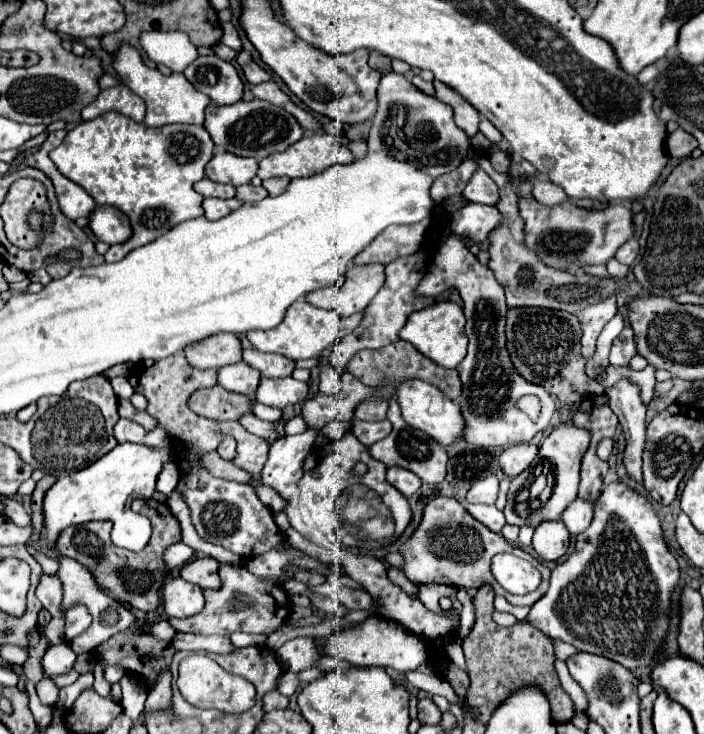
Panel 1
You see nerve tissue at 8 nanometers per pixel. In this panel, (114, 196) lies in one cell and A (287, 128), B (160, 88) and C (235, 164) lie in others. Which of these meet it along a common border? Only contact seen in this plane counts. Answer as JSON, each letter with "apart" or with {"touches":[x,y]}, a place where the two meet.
{"A":{"touches":[209,135]},"B":{"touches":[171,123]},"C":{"touches":[208,161]}}

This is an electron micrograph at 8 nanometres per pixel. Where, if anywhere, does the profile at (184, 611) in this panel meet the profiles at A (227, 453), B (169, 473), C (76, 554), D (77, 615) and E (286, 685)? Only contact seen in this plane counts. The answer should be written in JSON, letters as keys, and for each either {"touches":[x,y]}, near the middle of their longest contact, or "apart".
{"A":"apart","B":"apart","C":{"touches":[162,589]},"D":"apart","E":"apart"}

